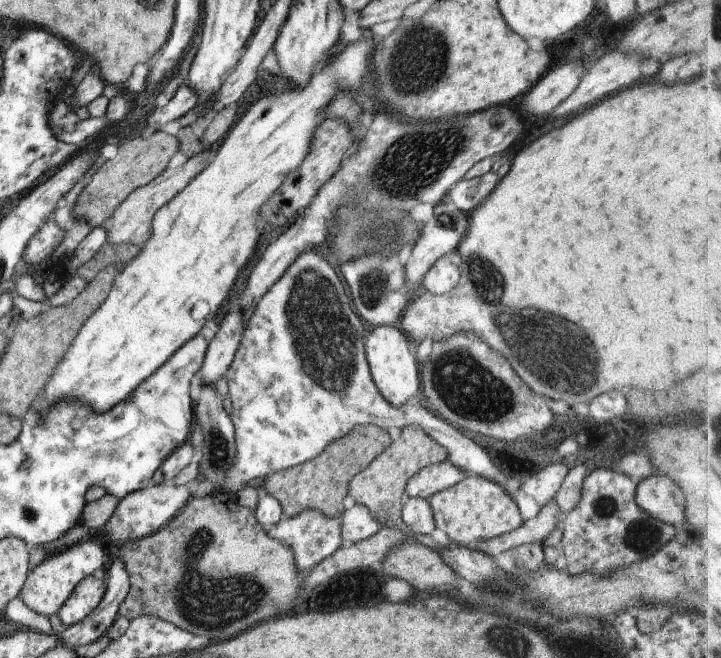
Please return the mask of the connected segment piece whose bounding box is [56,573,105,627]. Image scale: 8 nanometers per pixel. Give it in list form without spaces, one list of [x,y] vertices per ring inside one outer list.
[[[103,573],[91,574],[73,587],[67,600],[56,612],[61,624],[70,627],[83,620],[99,604],[105,592],[103,577]]]

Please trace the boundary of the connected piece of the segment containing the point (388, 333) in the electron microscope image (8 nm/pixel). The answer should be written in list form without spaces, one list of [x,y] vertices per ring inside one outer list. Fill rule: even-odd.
[[[397,326],[369,327],[365,335],[365,358],[369,364],[371,380],[379,390],[379,394],[383,396],[383,400],[395,408],[417,395],[420,374],[418,363],[415,362],[416,345]]]

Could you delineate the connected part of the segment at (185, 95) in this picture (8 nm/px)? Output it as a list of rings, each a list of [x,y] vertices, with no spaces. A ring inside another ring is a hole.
[[[183,82],[168,101],[159,103],[156,109],[147,116],[146,126],[151,131],[160,131],[165,124],[169,124],[169,122],[181,118],[185,112],[193,110],[197,102],[199,102],[197,90],[193,90],[191,86],[187,86],[187,82]]]

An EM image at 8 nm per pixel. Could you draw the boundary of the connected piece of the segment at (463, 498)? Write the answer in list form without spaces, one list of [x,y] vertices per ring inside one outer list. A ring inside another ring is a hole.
[[[467,475],[463,480],[427,498],[434,528],[443,532],[452,544],[475,547],[479,542],[507,534],[521,523],[521,516],[512,496],[493,480]]]

